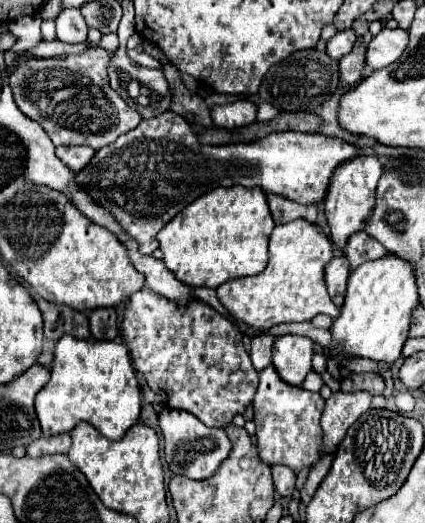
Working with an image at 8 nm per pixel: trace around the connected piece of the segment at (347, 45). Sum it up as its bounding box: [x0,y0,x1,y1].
[326,29,356,61]

